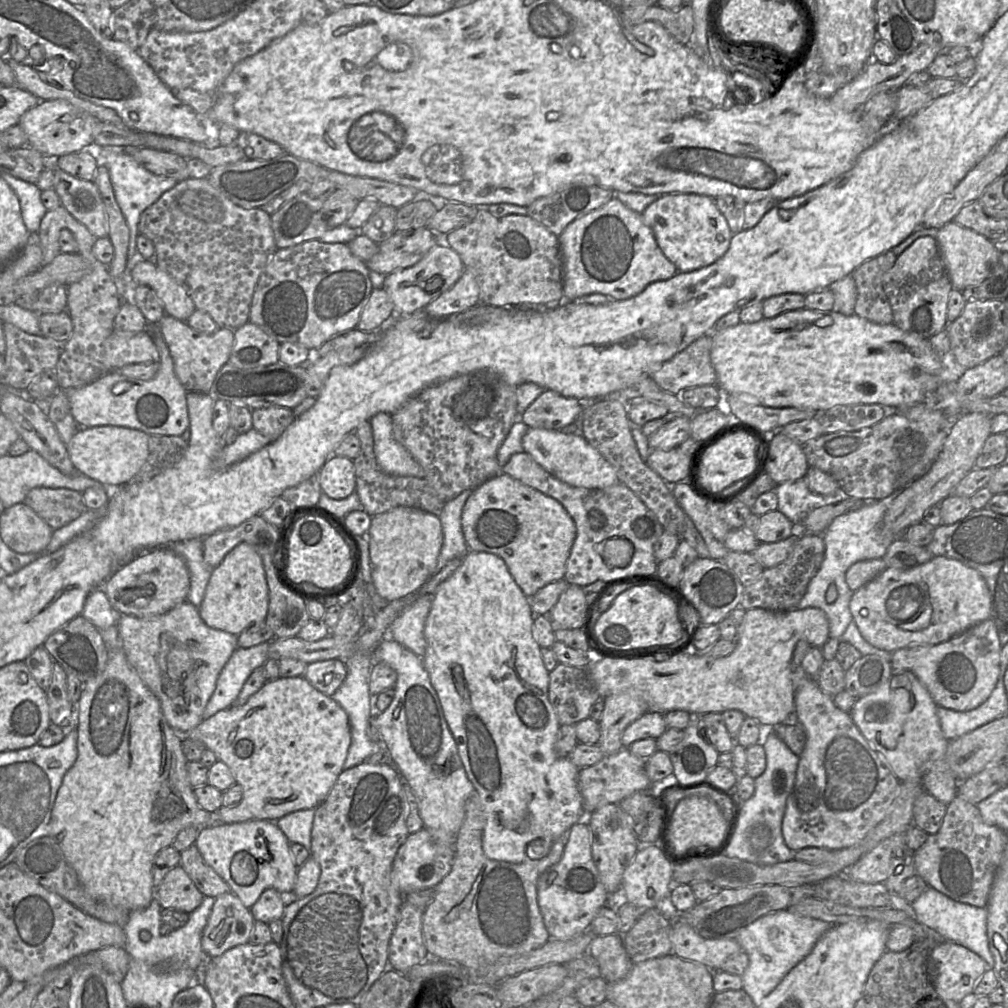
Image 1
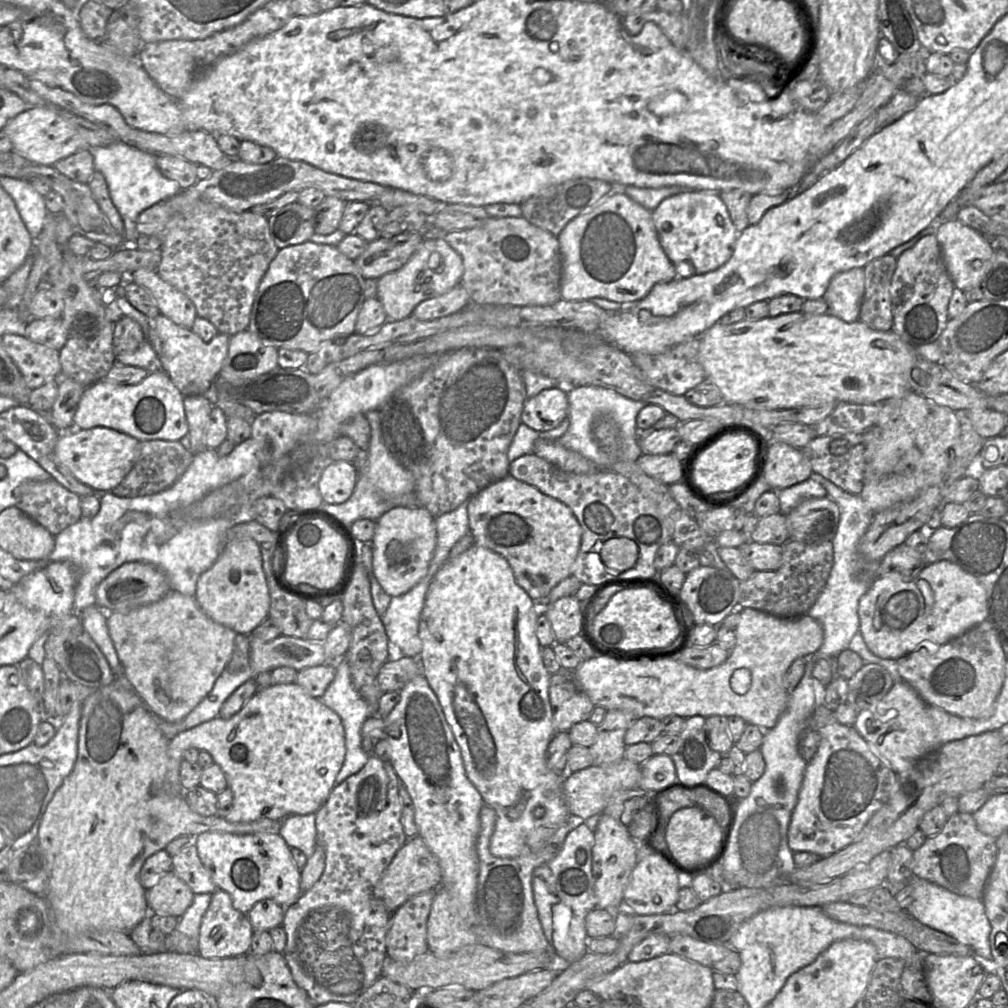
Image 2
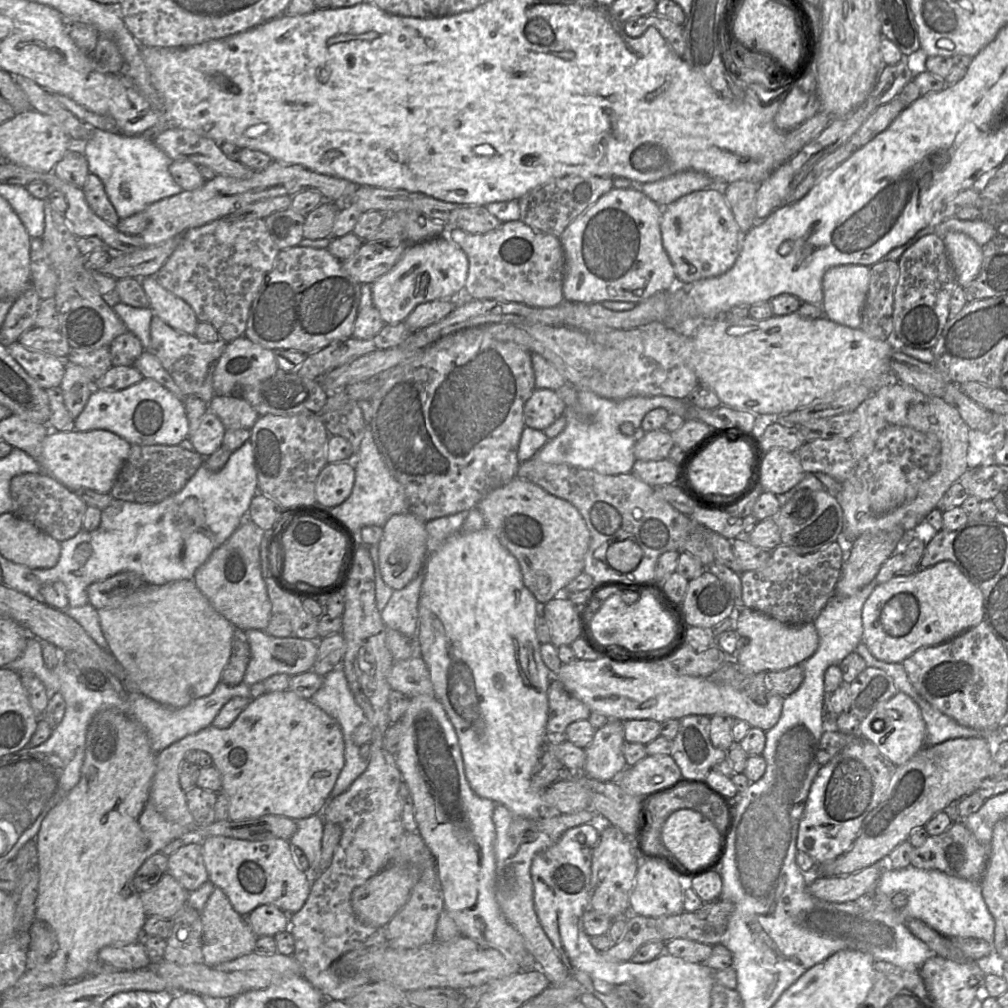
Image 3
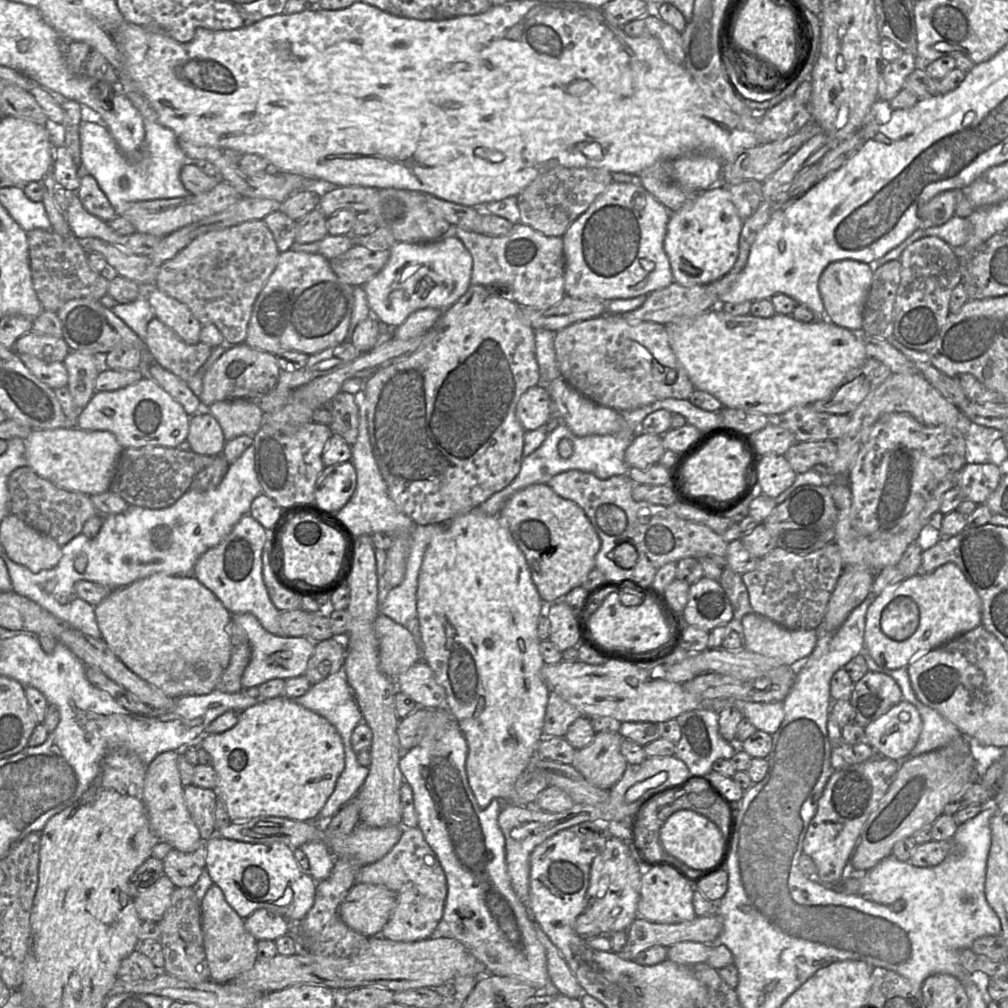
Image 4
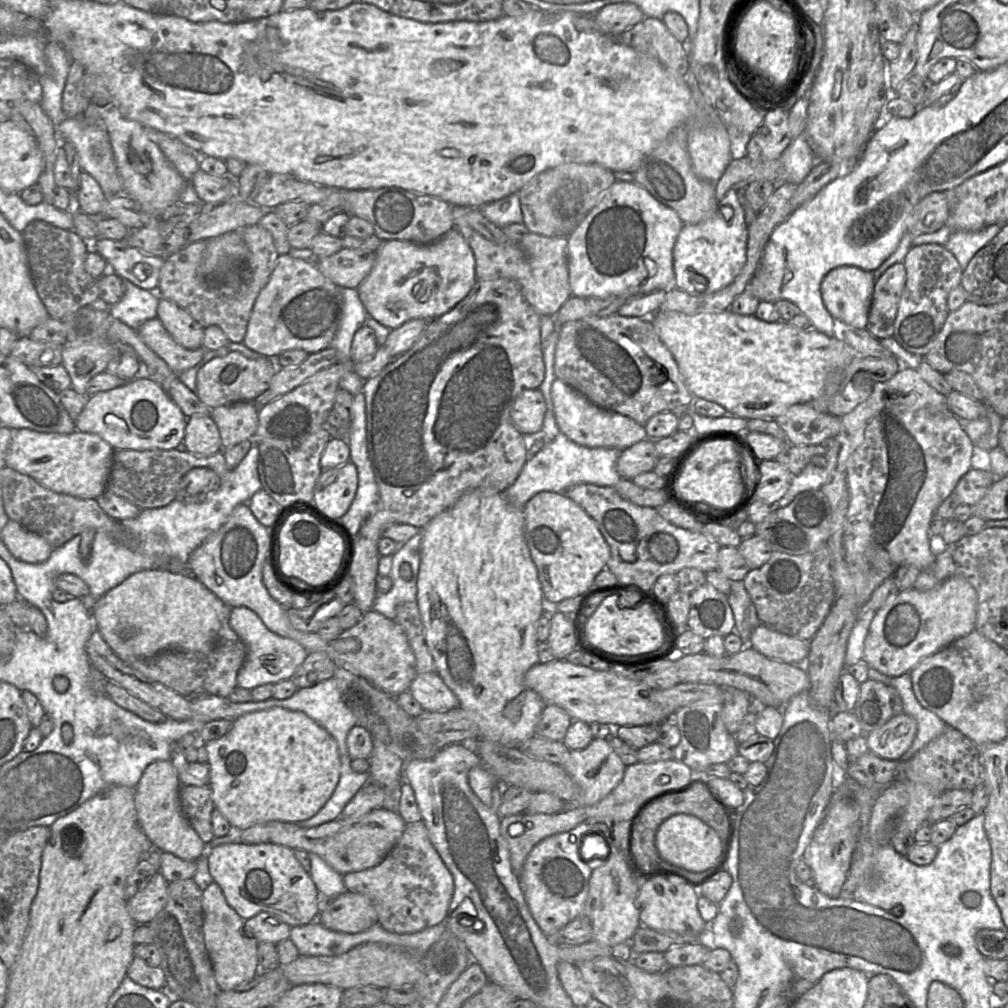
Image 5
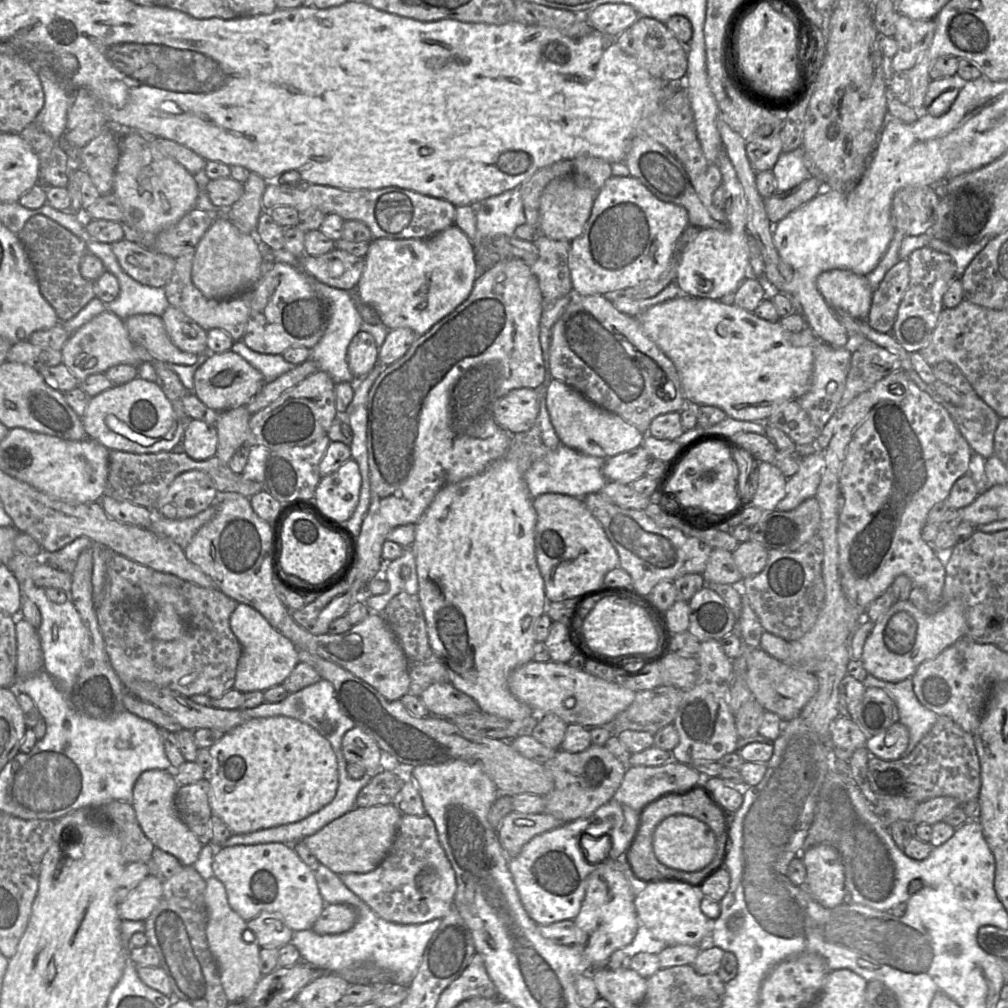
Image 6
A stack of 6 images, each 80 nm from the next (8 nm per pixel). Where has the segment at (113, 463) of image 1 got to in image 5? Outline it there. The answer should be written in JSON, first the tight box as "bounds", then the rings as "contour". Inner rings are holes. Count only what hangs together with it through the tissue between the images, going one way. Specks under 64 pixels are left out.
{"bounds":[5,429,116,499],"contour":[[[29,429],[12,430],[5,465],[27,475],[45,488],[82,499],[96,499],[105,490],[116,450],[96,434],[75,430],[71,434],[41,433]]]}

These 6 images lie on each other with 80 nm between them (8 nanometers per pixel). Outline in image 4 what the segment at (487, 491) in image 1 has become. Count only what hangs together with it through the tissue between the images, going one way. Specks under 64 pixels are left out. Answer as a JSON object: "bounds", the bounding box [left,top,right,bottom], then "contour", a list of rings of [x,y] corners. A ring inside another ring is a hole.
{"bounds":[499,484,601,601],"contour":[[[532,484],[514,494],[499,513],[523,552],[533,583],[543,601],[563,599],[595,568],[601,541],[584,510],[557,495],[547,484]]]}

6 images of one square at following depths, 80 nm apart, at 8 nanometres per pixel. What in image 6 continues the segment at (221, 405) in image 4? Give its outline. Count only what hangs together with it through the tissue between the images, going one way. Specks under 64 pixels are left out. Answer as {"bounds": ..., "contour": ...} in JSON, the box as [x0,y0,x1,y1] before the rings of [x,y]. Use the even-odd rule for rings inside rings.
{"bounds":[215,406,251,465],"contour":[[[246,406],[219,411],[215,423],[218,434],[216,456],[224,464],[228,465],[234,453],[244,446],[251,416]]]}

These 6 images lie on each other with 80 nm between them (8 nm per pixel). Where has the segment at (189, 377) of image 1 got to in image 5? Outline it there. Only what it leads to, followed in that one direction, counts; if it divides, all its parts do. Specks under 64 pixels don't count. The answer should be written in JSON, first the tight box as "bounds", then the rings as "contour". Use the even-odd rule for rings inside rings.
{"bounds":[136,317,206,373],"contour":[[[157,317],[145,321],[136,332],[141,340],[175,373],[181,373],[197,365],[206,352],[204,347],[198,349],[182,347],[172,338]]]}

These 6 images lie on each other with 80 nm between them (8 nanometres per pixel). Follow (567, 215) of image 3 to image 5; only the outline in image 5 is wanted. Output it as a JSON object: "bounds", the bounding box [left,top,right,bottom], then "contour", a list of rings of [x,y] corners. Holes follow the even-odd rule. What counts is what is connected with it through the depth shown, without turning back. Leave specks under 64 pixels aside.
{"bounds":[519,163,616,236],"contour":[[[564,163],[533,177],[519,192],[523,224],[544,236],[566,236],[616,181],[614,172],[597,163]]]}

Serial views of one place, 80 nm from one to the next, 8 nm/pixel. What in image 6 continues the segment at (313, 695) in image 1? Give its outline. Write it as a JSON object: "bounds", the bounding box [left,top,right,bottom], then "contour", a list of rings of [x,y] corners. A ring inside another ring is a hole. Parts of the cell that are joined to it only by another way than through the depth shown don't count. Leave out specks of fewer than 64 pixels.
{"bounds":[132,718,338,866],"contour":[[[252,718],[226,733],[209,750],[211,767],[207,777],[212,813],[222,819],[233,834],[247,834],[301,821],[328,805],[338,789],[338,764],[330,742],[315,728],[294,718]],[[146,770],[134,785],[132,806],[141,829],[153,845],[175,856],[183,865],[192,866],[204,845],[183,821],[176,808],[175,799],[179,787],[173,770]]]}

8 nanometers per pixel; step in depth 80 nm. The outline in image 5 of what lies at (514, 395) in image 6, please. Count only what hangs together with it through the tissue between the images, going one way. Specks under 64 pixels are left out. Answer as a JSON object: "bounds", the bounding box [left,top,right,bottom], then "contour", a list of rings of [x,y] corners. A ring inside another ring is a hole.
{"bounds":[510,388,546,435],"contour":[[[539,388],[523,390],[514,401],[510,417],[513,424],[525,435],[540,435],[545,413],[546,400]]]}

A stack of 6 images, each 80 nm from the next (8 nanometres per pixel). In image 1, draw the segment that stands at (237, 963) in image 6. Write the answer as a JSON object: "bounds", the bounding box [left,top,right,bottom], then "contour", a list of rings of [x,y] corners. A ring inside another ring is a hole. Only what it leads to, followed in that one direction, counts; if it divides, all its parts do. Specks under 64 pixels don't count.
{"bounds":[201,892,255,958],"contour":[[[233,892],[217,896],[201,940],[207,958],[248,943],[255,921],[250,908]]]}

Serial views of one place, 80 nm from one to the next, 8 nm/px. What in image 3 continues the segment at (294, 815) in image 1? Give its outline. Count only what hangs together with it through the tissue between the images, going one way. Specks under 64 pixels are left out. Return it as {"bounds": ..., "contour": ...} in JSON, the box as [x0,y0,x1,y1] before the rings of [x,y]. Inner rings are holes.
{"bounds":[290,815,324,874],"contour":[[[321,815],[295,820],[298,830],[290,839],[290,844],[300,848],[306,855],[310,874],[318,873],[318,864],[321,857],[321,844],[324,832],[324,820]]]}

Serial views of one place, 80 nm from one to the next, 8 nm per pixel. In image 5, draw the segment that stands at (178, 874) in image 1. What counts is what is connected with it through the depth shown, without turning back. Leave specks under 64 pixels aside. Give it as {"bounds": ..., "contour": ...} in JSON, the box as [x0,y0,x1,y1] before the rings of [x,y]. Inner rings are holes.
{"bounds":[127,872,168,924],"contour":[[[157,872],[147,884],[127,901],[127,908],[137,924],[150,923],[164,908],[168,898],[168,884]]]}

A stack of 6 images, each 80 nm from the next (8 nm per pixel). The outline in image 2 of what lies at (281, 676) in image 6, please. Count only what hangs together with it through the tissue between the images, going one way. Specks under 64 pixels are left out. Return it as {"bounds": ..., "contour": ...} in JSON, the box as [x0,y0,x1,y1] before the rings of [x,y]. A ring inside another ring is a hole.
{"bounds":[250,635,326,677],"contour":[[[280,635],[270,641],[250,636],[250,663],[254,677],[277,667],[291,667],[297,671],[326,663],[325,641]]]}

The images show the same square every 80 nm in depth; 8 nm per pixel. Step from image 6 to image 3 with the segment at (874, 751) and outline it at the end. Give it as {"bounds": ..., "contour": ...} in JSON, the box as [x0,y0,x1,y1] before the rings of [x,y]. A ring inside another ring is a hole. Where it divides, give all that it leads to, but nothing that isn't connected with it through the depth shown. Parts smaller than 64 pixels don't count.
{"bounds":[859,691,926,766],"contour":[[[900,691],[875,707],[860,721],[859,728],[861,735],[896,766],[906,763],[926,746],[926,724],[921,710],[909,695]]]}

